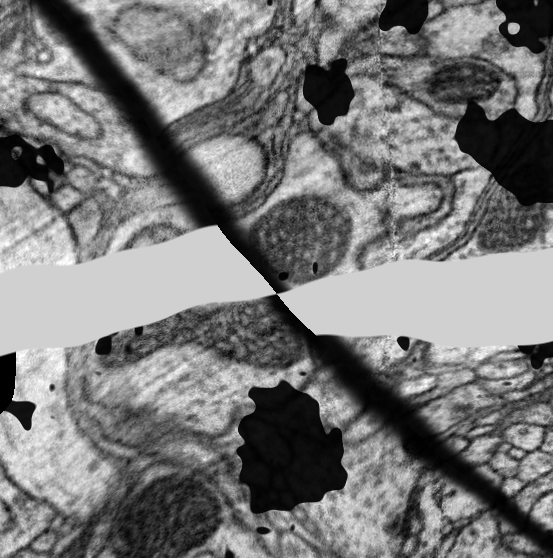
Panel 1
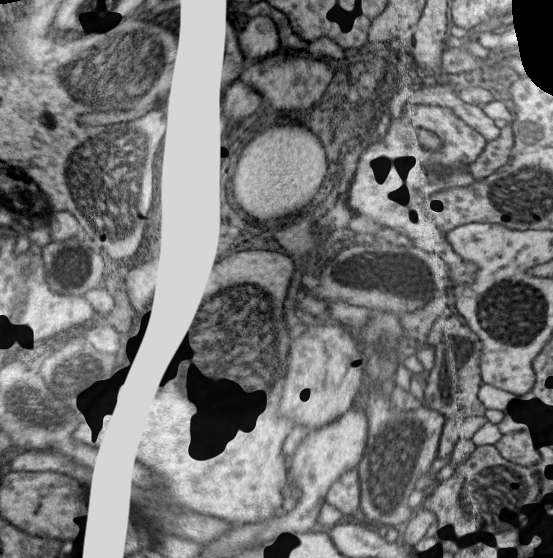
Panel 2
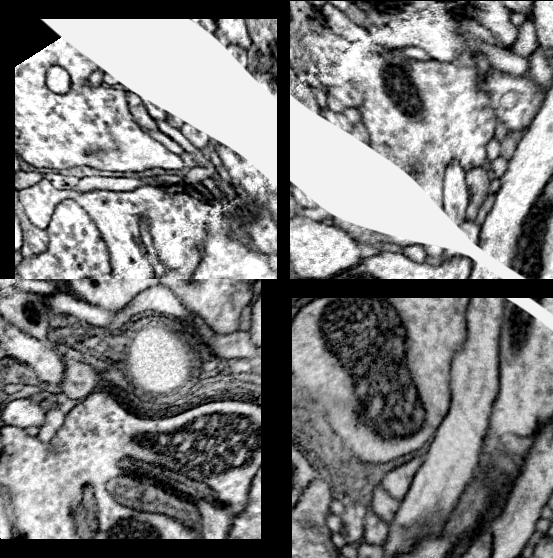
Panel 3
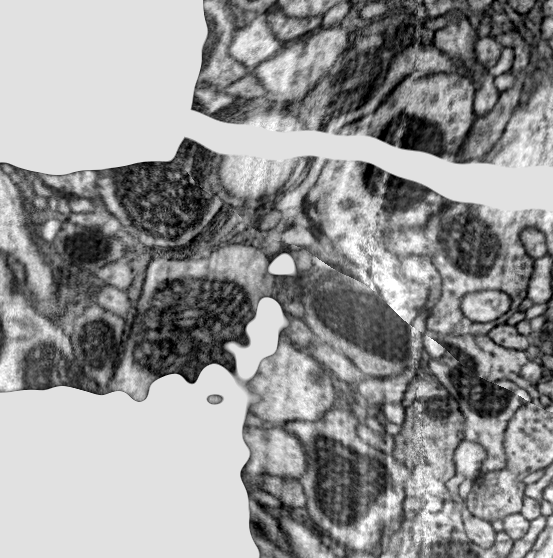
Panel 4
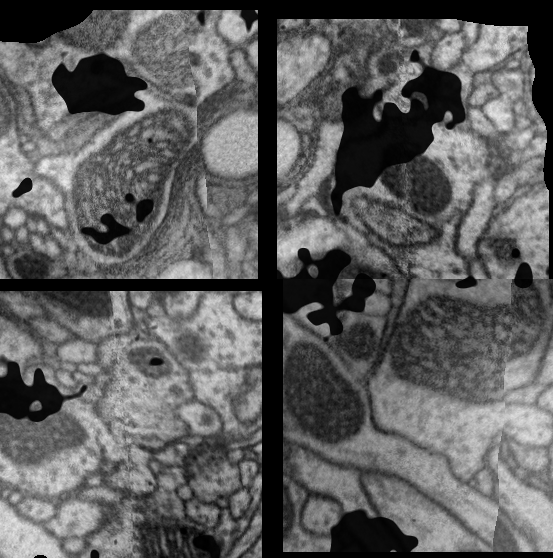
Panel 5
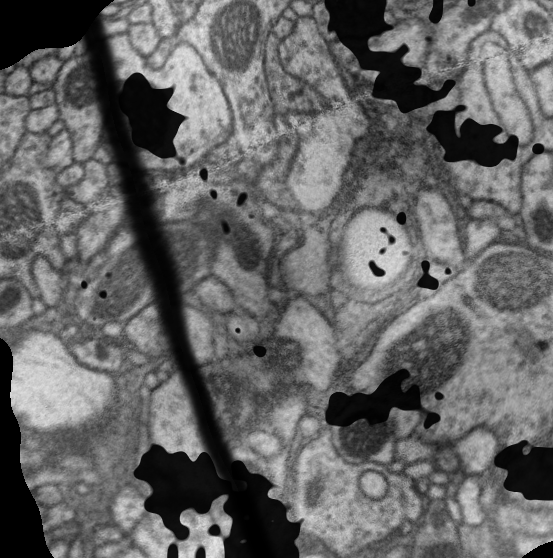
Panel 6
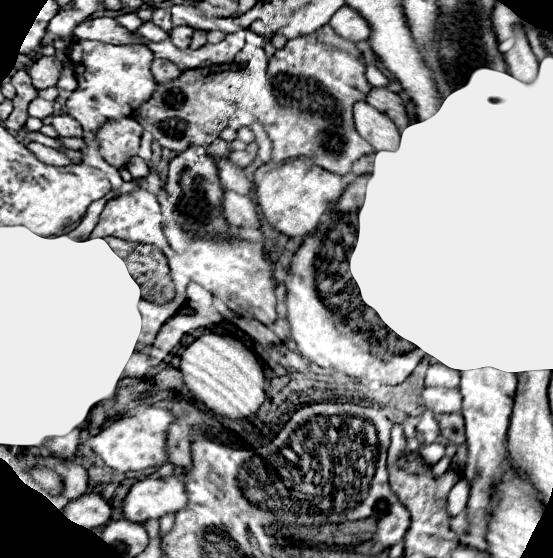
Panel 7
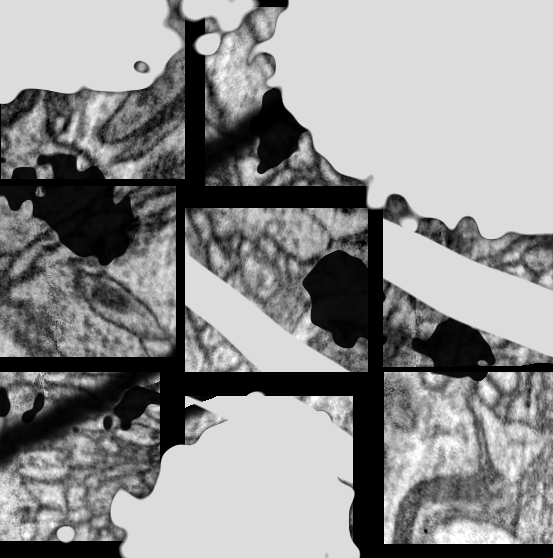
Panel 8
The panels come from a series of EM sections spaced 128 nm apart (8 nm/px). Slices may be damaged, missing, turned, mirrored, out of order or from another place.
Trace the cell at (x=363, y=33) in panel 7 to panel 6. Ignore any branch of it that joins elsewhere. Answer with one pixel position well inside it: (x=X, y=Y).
(x=48, y=281)

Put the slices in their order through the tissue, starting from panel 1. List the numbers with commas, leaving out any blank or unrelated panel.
1, 8, 3, 7, 5, 4, 2, 6

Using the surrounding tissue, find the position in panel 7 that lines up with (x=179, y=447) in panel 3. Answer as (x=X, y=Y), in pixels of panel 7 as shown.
(x=306, y=478)

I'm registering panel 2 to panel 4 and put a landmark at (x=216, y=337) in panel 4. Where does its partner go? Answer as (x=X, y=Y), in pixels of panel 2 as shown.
(x=263, y=344)

